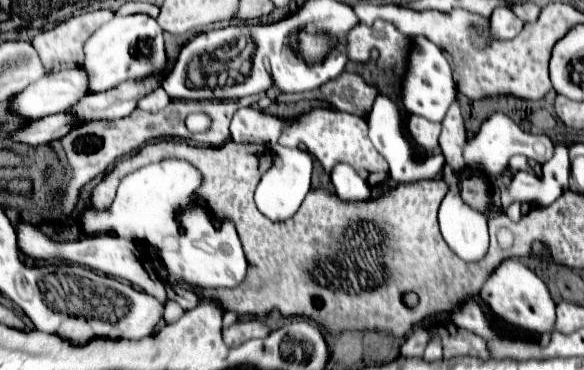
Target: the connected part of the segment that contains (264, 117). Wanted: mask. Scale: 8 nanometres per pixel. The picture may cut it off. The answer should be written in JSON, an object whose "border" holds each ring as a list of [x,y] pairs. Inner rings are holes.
{"border":[[[240,108],[230,124],[230,138],[234,142],[254,142],[264,146],[274,146],[280,138],[280,132],[292,124],[294,118],[278,118],[262,112],[260,108]]]}

